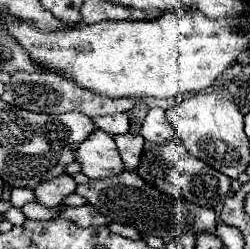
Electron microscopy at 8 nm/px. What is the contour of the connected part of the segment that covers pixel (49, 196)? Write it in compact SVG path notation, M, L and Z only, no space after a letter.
M64 173L58 175L56 179L40 183L40 187L34 189L34 195L36 201L44 207L58 207L66 195L74 193L74 189L76 189L76 181Z

